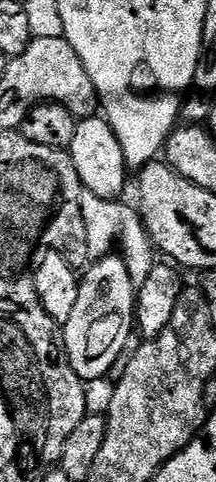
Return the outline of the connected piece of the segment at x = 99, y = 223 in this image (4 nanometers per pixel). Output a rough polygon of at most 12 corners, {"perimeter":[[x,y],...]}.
{"perimeter":[[83,193],[86,249],[105,258],[122,241],[135,287],[148,280],[156,247],[125,201]]}

